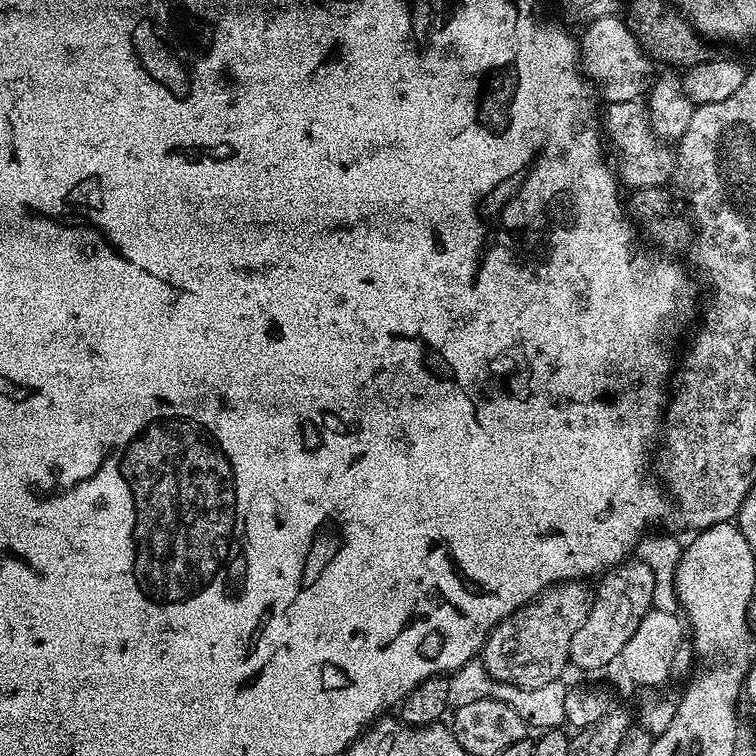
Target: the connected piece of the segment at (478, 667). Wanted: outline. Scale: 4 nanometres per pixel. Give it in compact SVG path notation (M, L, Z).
M480 660L467 663L466 666L451 673L447 681L447 702L451 709L455 710L467 706L469 703L482 700L496 700L506 702L512 710L517 711L518 716L522 718L525 725L540 728L538 730L557 729L566 722L565 704L569 689L567 685L563 685L563 681L555 680L540 687L520 688L493 679L485 669L483 661Z

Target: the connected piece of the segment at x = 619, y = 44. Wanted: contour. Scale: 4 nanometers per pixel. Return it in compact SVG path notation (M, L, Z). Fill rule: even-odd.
M620 16L610 18L598 18L583 29L584 37L579 37L580 54L582 57L582 71L589 81L605 96L608 104L614 102L630 102L640 100L649 91L654 80L653 61L649 60L640 43L636 41L636 35L628 29L627 23Z

